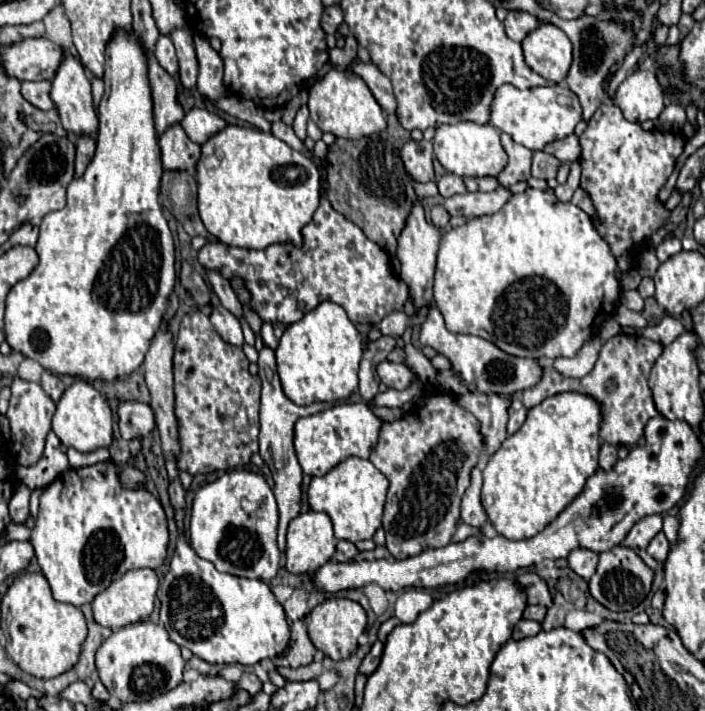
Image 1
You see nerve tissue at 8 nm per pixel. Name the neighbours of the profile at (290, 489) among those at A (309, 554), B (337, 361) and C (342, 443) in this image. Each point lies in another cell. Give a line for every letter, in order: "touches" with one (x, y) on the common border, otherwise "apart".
A: touches (286, 532)
B: touches (287, 395)
C: touches (293, 435)

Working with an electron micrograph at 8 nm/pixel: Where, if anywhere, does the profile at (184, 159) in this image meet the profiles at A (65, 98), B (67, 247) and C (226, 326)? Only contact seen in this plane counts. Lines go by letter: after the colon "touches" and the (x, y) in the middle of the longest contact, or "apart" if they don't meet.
A: apart
B: touches (160, 152)
C: apart

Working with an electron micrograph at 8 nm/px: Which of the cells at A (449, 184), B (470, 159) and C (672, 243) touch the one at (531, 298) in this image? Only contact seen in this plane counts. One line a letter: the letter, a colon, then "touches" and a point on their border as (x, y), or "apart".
A: apart
B: apart
C: apart

